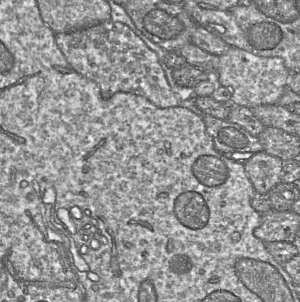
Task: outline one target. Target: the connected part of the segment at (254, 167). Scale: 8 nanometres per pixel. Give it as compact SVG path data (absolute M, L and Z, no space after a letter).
M259 151L244 162L244 168L255 192L268 194L277 184L282 182L283 160Z

